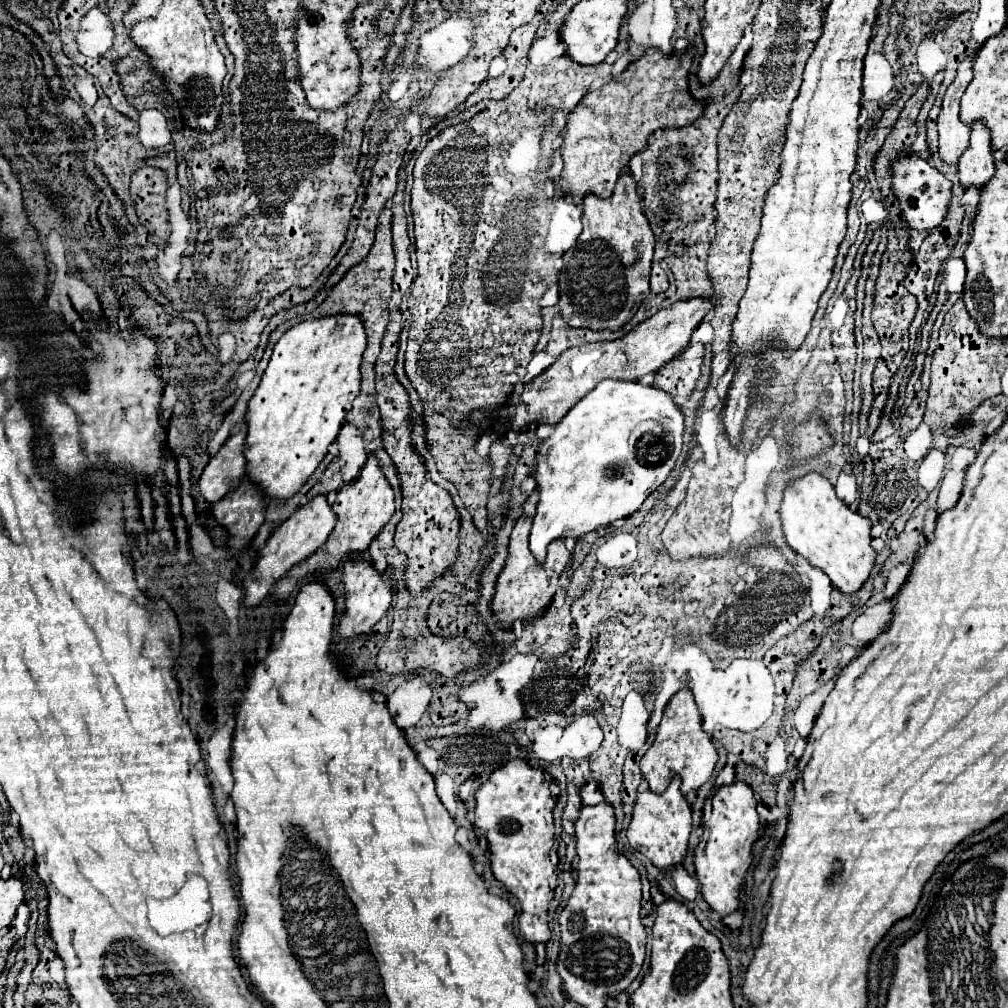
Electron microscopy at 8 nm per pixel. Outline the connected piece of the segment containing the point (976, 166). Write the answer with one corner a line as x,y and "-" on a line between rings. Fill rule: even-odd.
976,122
972,126
972,136
968,148
960,156
958,162
958,176
964,188
984,186
996,172
994,156
990,146
990,128
986,124

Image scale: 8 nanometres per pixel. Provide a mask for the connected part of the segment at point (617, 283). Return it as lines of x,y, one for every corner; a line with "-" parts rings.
630,174
618,178
610,198
602,200
594,194
584,198
584,230
578,236
576,246
562,256
564,266
558,276
558,306
566,326
616,332
632,320
638,306
648,296
654,234
640,202

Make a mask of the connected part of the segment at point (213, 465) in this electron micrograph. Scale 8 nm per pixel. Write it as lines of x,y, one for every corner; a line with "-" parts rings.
242,428
238,434
230,436
222,448
218,450
216,456
210,458
208,466
204,468
198,488
200,488
200,496
204,498
204,502
214,504
218,500
222,500
226,496
226,492
236,490
242,476
244,476
244,438
246,438
246,428

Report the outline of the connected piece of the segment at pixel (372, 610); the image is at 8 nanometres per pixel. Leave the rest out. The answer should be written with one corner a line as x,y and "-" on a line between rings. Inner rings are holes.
356,560
356,562
346,562
344,564
342,582
344,582
346,606
344,606
342,620
338,622
338,634
344,640
352,640
356,636
368,634
372,630
372,626
382,616
386,616
386,612
390,608
390,602
392,602
392,580
388,578
388,574
376,572
370,562

